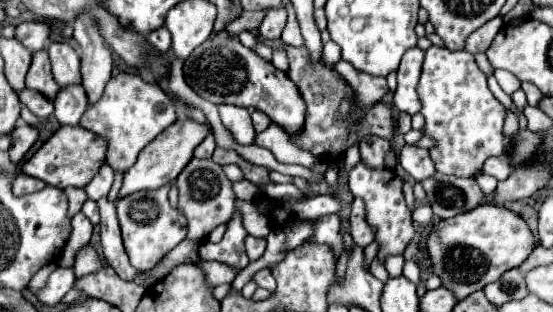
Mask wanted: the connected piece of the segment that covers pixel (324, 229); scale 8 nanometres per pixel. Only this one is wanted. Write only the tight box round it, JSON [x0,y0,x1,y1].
[308,214,342,258]

